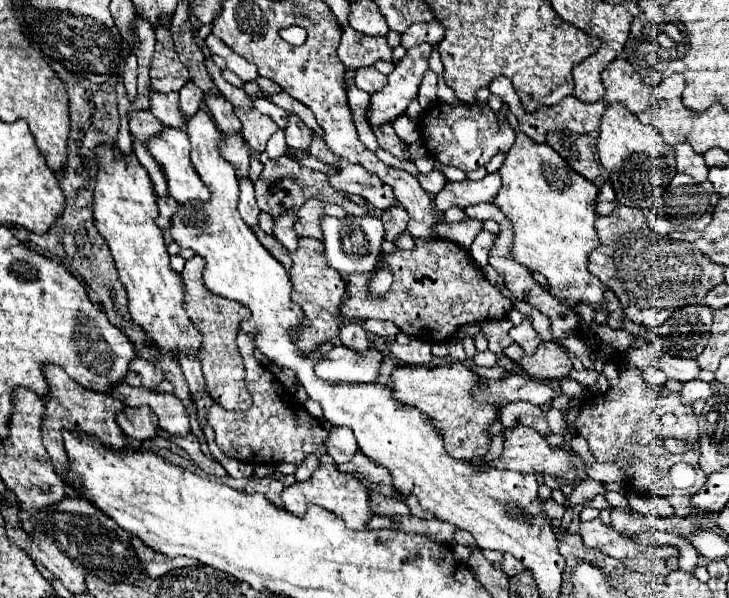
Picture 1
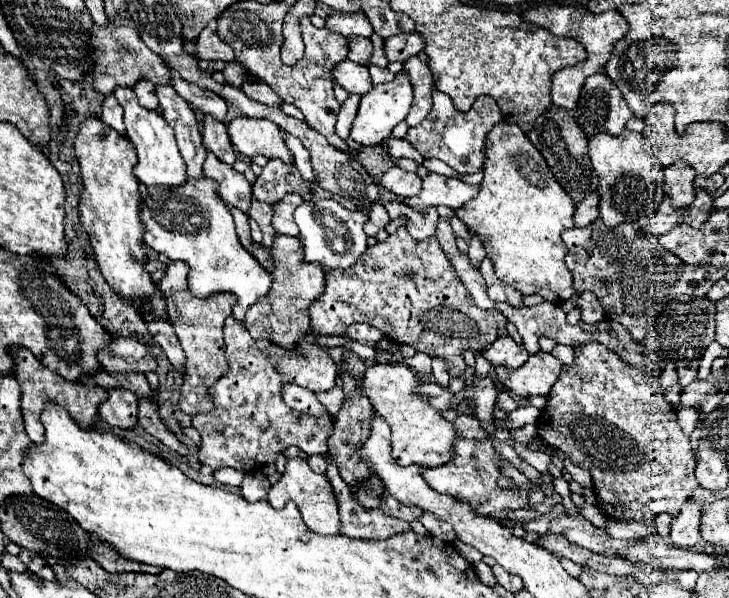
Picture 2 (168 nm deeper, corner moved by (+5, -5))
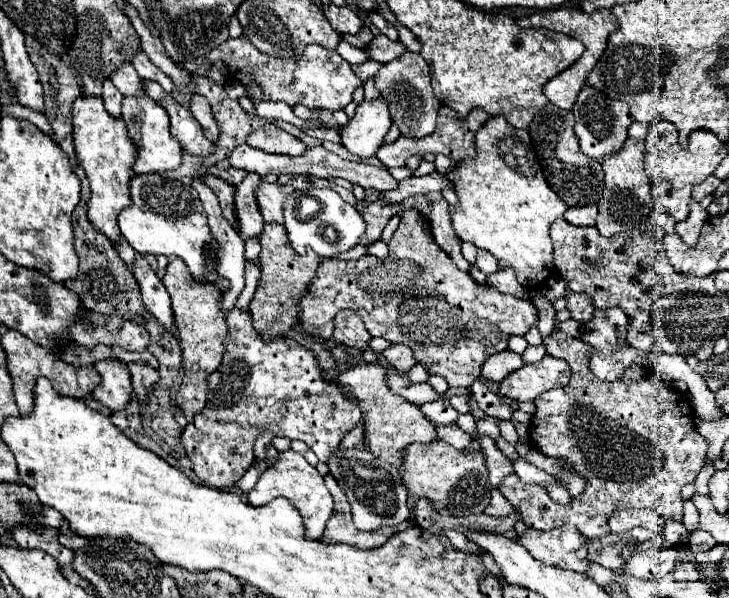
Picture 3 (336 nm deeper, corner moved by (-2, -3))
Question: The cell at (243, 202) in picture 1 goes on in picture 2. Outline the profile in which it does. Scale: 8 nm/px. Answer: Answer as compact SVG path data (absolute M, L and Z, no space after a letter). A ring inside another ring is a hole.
M207 152L207 158L205 158L203 172L205 172L205 176L219 182L219 194L229 206L239 208L245 214L249 212L251 184L247 182L245 176L235 172L229 164L221 162L219 158L213 158L213 154L209 154L209 152Z

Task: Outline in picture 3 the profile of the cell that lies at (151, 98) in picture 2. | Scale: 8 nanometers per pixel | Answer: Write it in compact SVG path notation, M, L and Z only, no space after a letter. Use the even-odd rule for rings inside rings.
M130 62L122 64L116 72L112 72L110 80L122 92L122 96L142 96L144 94L144 90L142 90L144 80L140 76L136 76L136 70L132 68Z

